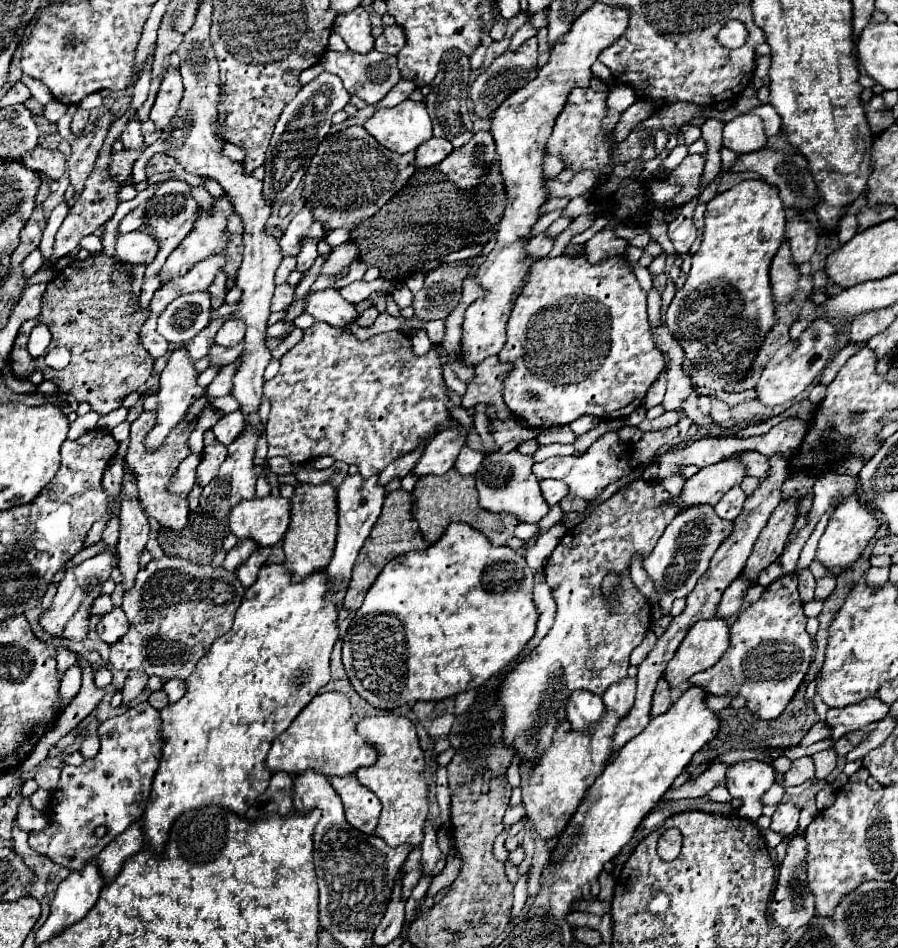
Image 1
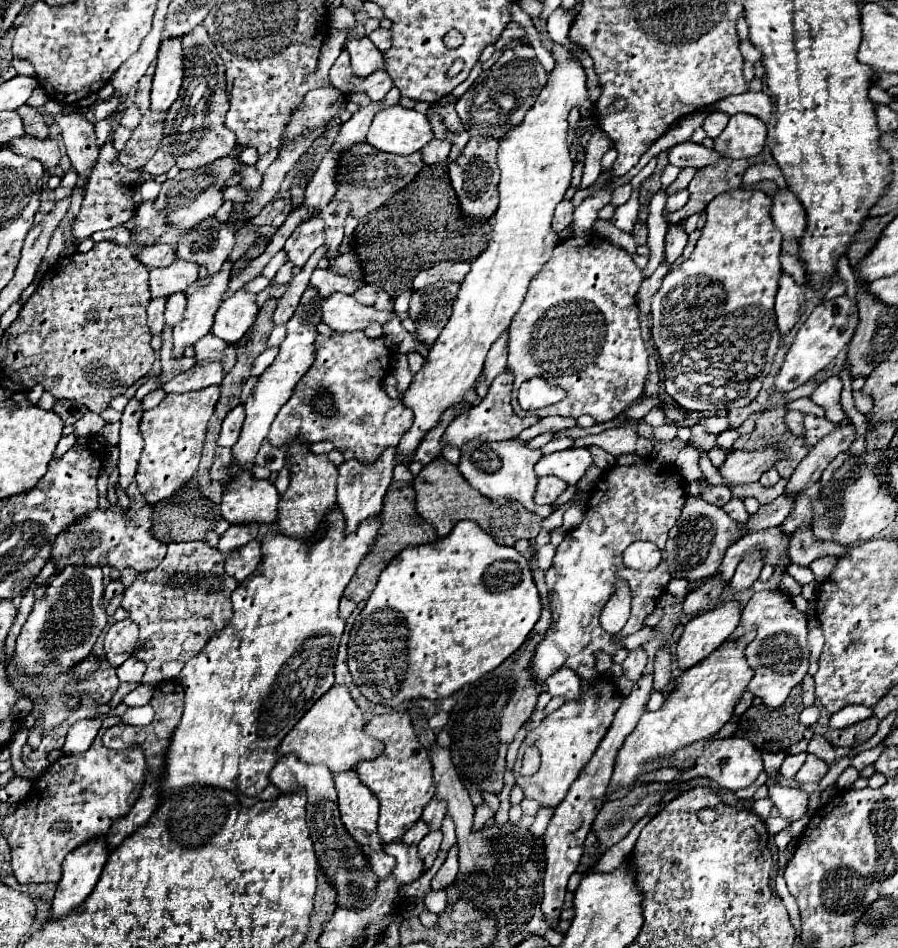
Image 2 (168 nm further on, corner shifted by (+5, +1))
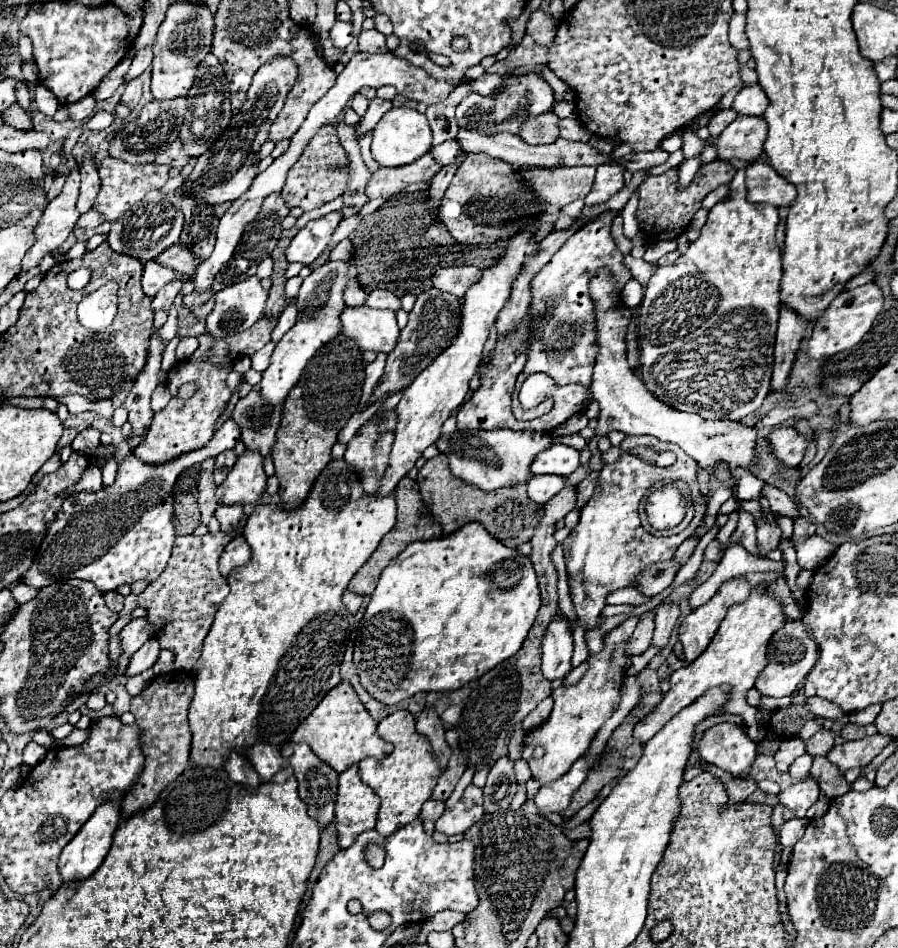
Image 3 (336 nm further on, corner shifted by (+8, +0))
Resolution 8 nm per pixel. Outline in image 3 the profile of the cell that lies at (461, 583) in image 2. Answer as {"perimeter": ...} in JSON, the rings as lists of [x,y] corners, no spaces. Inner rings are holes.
{"perimeter":[[[470,522],[446,538],[412,542],[384,568],[360,622],[354,650],[360,682],[370,696],[388,706],[416,692],[458,690],[514,656],[528,636],[538,608],[540,590],[530,558],[502,546],[482,524]]]}

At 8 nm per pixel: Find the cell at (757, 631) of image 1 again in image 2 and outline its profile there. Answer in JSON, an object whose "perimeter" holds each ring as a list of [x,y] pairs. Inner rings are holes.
{"perimeter":[[[759,591],[741,609],[741,621],[729,639],[737,641],[739,637],[751,631],[755,631],[755,639],[745,647],[745,659],[753,669],[753,677],[747,685],[747,691],[759,697],[765,707],[777,709],[785,703],[791,689],[799,685],[801,679],[807,675],[807,667],[809,667],[809,649],[805,643],[807,617],[805,613],[795,609],[789,593]]]}

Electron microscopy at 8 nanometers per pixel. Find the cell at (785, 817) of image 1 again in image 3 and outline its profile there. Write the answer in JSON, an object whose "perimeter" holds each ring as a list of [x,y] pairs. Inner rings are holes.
{"perimeter":[[[806,778],[804,782],[798,782],[790,786],[788,790],[782,790],[778,794],[780,804],[790,808],[798,818],[804,818],[808,808],[820,798],[820,786],[816,778]]]}

